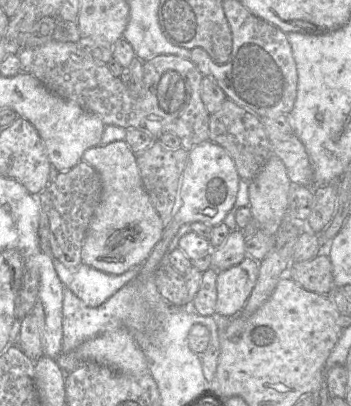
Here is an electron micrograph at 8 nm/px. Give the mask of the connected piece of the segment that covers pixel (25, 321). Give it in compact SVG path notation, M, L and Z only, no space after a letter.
M37 299L32 310L20 321L18 347L32 361L44 355L43 332L45 328L45 312L42 302Z

